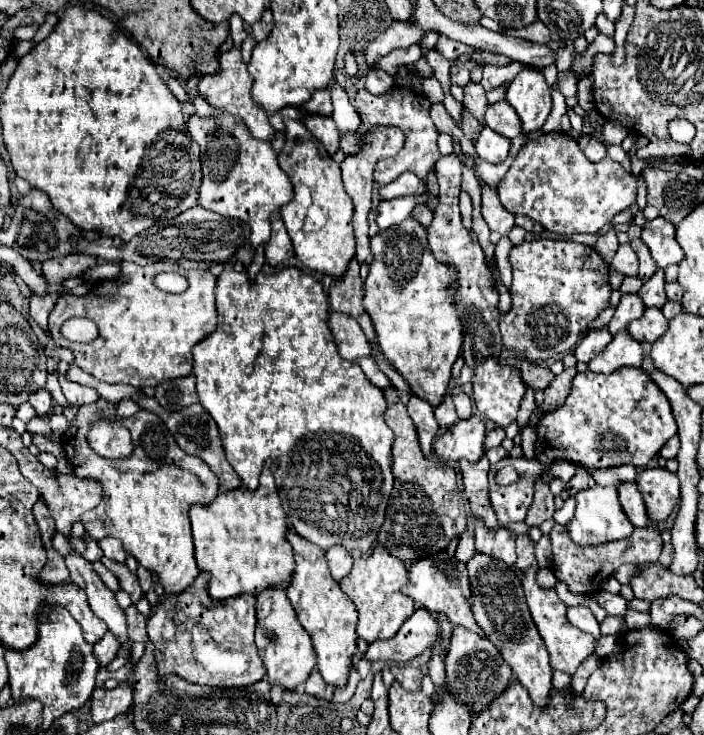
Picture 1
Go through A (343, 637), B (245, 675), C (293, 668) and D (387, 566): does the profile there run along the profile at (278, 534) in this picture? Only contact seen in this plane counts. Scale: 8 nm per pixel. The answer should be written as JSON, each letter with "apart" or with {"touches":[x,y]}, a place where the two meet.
{"A":{"touches":[292,555]},"B":{"touches":[231,597]},"C":{"touches":[271,587]},"D":"apart"}

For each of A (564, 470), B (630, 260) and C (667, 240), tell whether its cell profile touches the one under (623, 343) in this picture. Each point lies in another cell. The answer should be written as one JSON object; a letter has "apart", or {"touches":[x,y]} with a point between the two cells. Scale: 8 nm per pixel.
{"A":"apart","B":"apart","C":"apart"}

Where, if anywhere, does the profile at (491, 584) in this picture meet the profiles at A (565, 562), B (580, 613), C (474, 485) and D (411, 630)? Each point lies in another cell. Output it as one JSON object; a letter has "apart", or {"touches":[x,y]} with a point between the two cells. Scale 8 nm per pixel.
{"A":"apart","B":"apart","C":"apart","D":"apart"}

